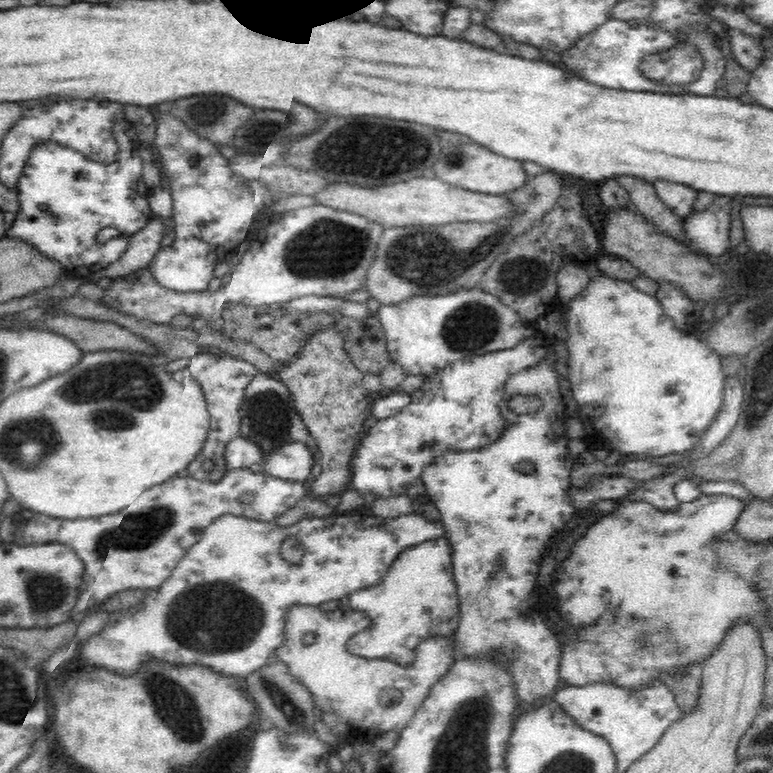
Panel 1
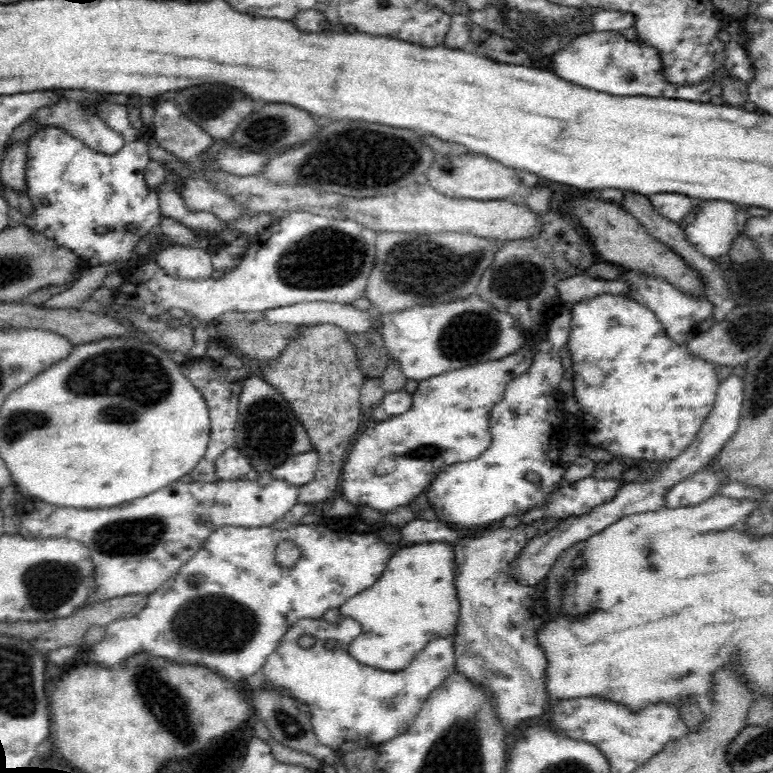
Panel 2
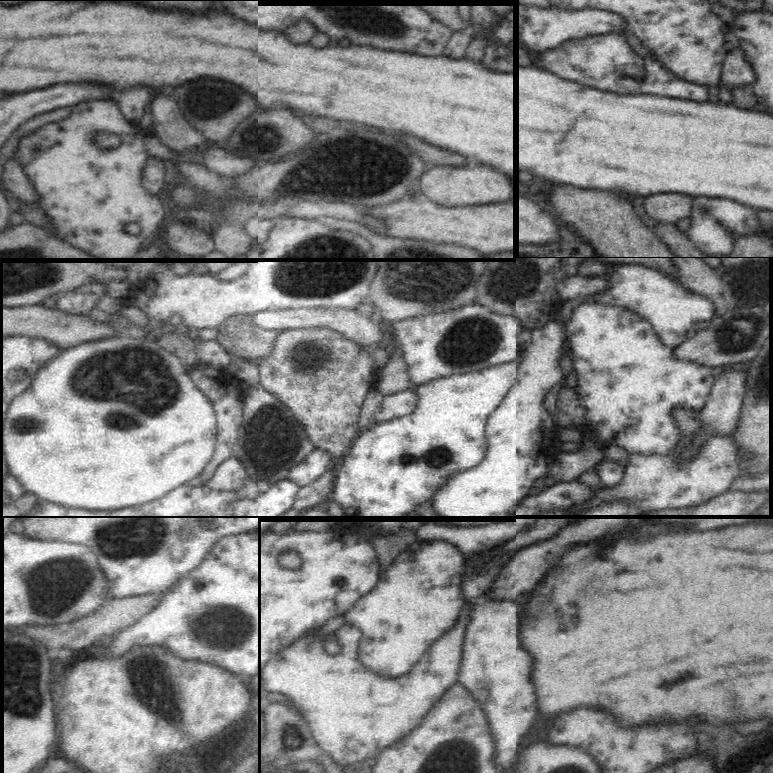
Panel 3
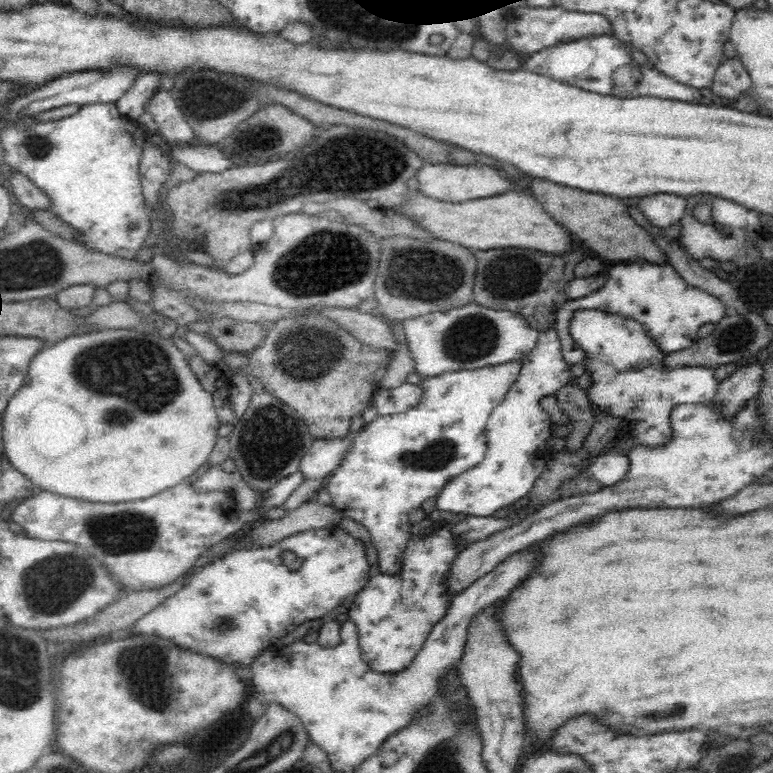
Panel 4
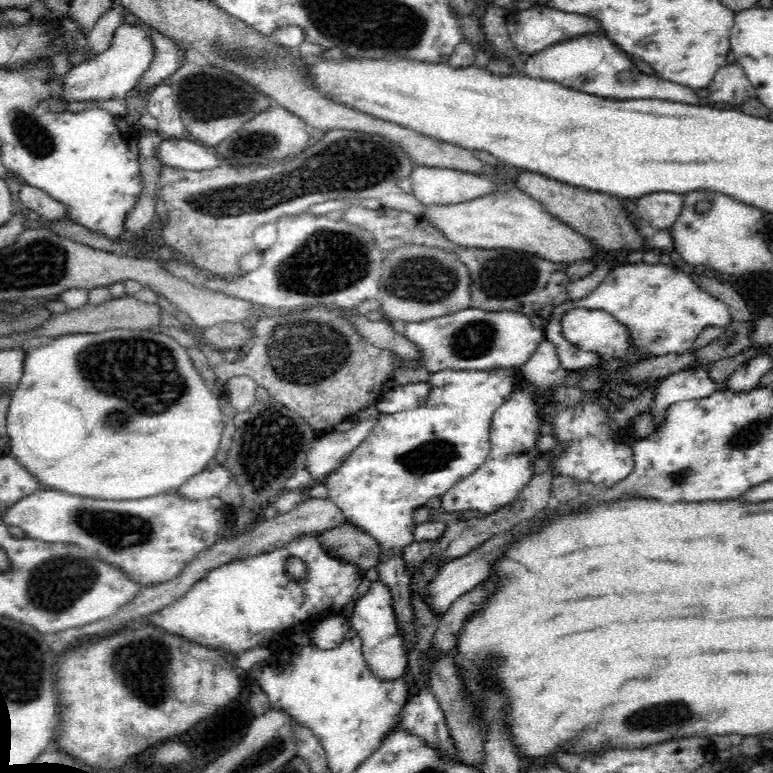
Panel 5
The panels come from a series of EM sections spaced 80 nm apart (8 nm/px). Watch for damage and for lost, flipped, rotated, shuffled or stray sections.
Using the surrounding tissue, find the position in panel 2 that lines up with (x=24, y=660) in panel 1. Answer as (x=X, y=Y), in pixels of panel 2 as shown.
(x=27, y=653)

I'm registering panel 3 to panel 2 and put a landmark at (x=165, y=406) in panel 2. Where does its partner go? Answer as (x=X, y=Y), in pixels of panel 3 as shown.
(x=168, y=411)

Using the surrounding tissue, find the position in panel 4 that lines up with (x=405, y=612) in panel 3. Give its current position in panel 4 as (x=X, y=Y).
(x=402, y=606)

